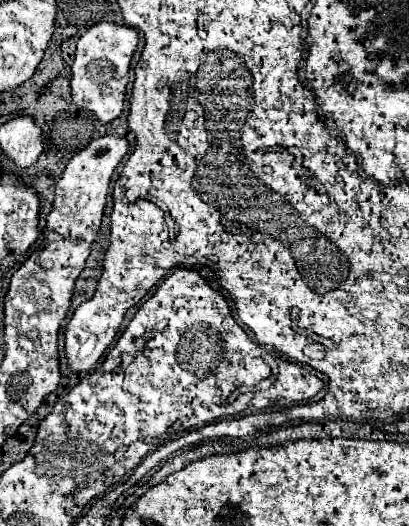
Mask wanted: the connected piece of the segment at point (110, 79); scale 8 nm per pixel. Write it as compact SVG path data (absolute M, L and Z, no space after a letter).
M96 23L80 39L76 49L76 59L72 65L72 101L94 113L100 123L110 123L120 117L126 99L128 71L134 49L138 45L138 31L134 27L116 23Z

